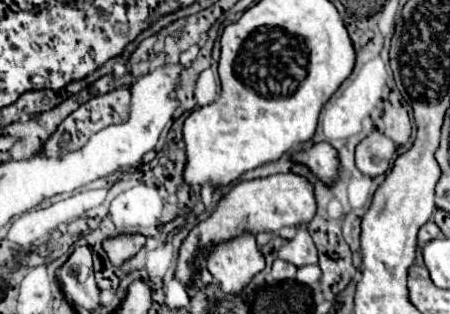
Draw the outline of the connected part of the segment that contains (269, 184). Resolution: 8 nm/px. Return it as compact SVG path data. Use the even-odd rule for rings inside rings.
M294 173L286 175L270 175L264 179L252 179L252 181L240 181L236 183L216 205L212 215L204 219L202 223L194 225L186 239L180 245L178 251L178 267L176 267L176 277L184 283L188 289L188 281L192 273L200 267L204 267L204 257L202 257L202 247L210 249L210 245L216 245L220 241L228 241L236 235L242 235L244 231L254 231L260 233L264 229L268 231L280 231L284 227L298 227L298 225L308 225L312 217L316 215L316 201L312 193L312 185Z

